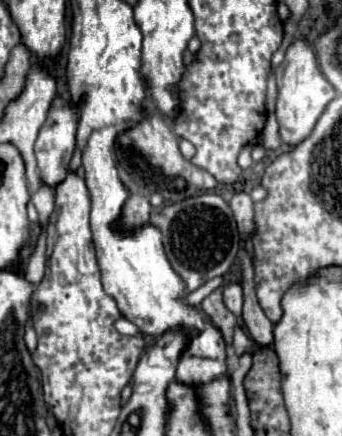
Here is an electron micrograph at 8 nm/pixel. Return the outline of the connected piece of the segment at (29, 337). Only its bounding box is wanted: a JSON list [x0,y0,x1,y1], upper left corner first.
[24,313,38,354]

